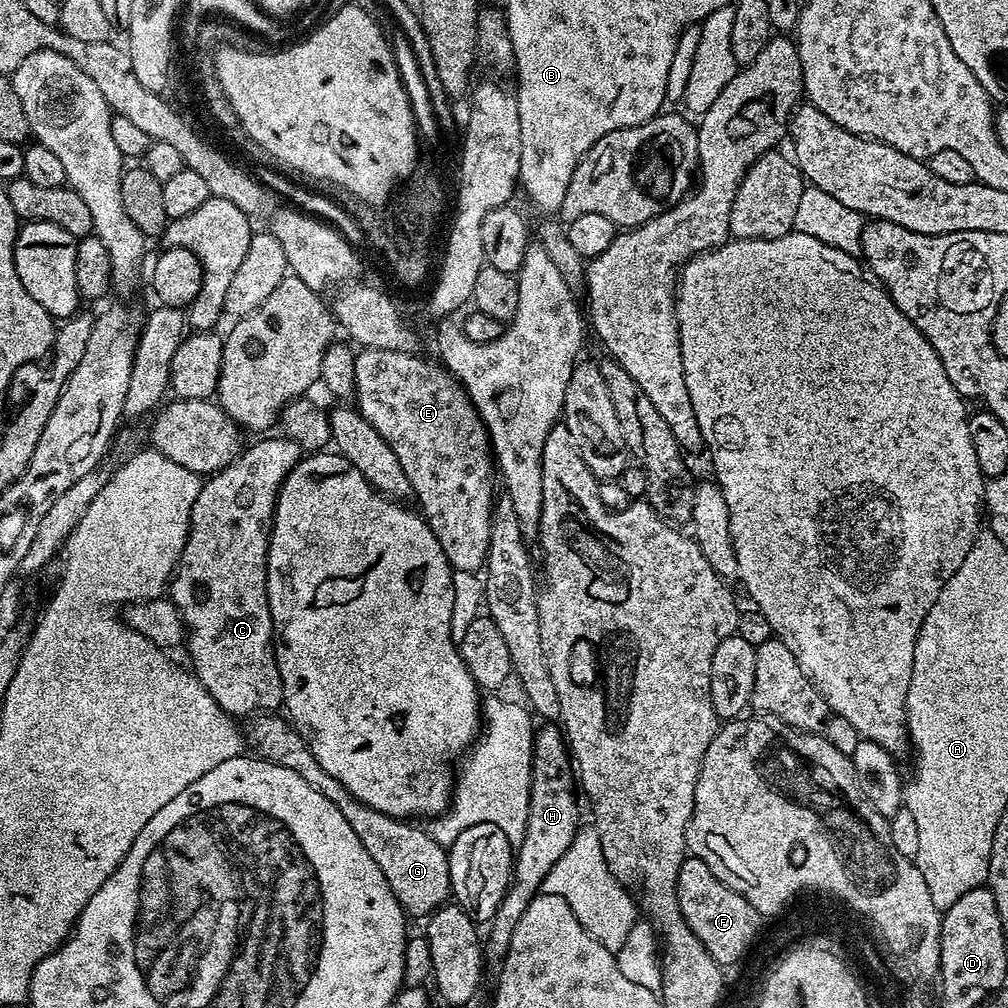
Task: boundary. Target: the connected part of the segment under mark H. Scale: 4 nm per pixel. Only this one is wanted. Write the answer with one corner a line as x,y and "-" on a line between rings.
546,724
537,729
532,750
531,798
525,836
517,847
514,856
513,881
492,921
489,921
482,947
486,976
489,981
500,979
505,954
509,950
514,928
530,902
539,895
542,884
558,860
564,856
580,827
578,804
574,798
574,776
570,768
570,752
563,731
554,724

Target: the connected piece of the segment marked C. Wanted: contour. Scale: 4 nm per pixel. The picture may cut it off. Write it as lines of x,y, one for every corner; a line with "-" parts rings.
260,438
257,444
252,444
243,449
240,455
237,456
234,462
230,462
226,465
226,467
221,470
221,472
211,473
201,483
200,485
200,493
198,494
198,498
194,498
194,506
192,507
192,513
190,514
190,522
188,523
188,537
186,538
186,546
182,550
182,554
180,555
180,563
176,565
176,571
170,581
170,599
172,605
180,611
181,616
184,618
184,627
186,629
186,648
189,648
192,651
192,664
190,663
191,671
194,673
197,680
199,680
200,685
205,688
206,691
210,693
210,695
216,699
216,705
219,706
222,712
228,713
229,717
237,718
236,716
244,716
243,718
251,717
253,714
263,713
265,710
276,710
283,705
284,702
284,683
282,682
282,678
280,677
280,671
278,670
278,666
276,665
276,654
274,651
274,637
272,634
272,619
270,618
270,606
268,605
268,595
266,594
266,574
268,573
268,534
272,527
272,519
274,518
274,510
276,509
276,496
280,492
280,487
282,486
282,482
286,477
290,474
290,470
295,466
296,463
302,458
302,453
300,451
300,447
296,445
293,440
289,440
287,438
279,438
280,440
264,440
268,438

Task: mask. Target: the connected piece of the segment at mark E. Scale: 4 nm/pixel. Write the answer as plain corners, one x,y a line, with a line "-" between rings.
361,347
359,351
355,353
355,358
355,407
364,415
366,422
370,422
370,426
374,426
374,430
378,430
378,434
382,434
382,438
386,438
390,450
394,450
394,454
398,457
398,463
402,466
402,470
406,470
406,478
410,478
412,496
414,500
420,503
420,505
418,505
419,511
422,513
424,519
428,521
434,538
438,538
438,542
446,554
450,567
457,573
476,571
476,573
479,573
481,569
485,567
488,558
488,543
490,542
490,530
492,529
492,506
494,503
492,476
494,480
494,453
488,438
488,430
480,420
480,415
476,412
471,398
469,398
467,392
465,392
464,387
460,385
460,381
457,380
447,368
441,366
439,363
433,362
433,364
431,364
430,361
423,360
420,354

